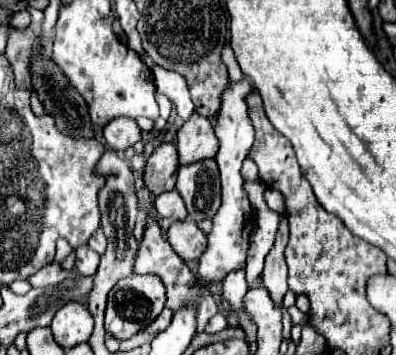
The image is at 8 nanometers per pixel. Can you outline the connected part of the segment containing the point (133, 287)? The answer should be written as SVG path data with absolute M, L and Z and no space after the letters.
M132 273L124 281L120 281L112 293L108 293L108 307L106 307L106 331L116 339L128 339L150 325L158 313L164 309L166 303L166 289L156 275L136 275Z

